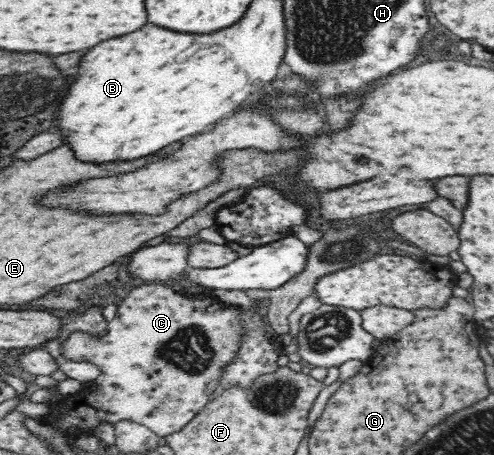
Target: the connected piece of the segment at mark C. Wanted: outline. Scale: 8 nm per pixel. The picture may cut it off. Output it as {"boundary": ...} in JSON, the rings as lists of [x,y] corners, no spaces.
{"boundary":[[[158,283],[137,286],[127,291],[127,296],[117,307],[116,317],[108,321],[107,334],[93,336],[83,330],[75,330],[58,342],[65,359],[72,363],[91,362],[101,371],[101,375],[94,380],[95,386],[83,388],[74,395],[62,396],[41,419],[44,423],[57,425],[71,439],[93,432],[99,423],[107,421],[114,425],[123,419],[140,423],[159,437],[181,431],[218,391],[223,367],[233,363],[239,351],[239,341],[245,335],[241,326],[245,307],[224,305],[213,296],[190,299]]]}

